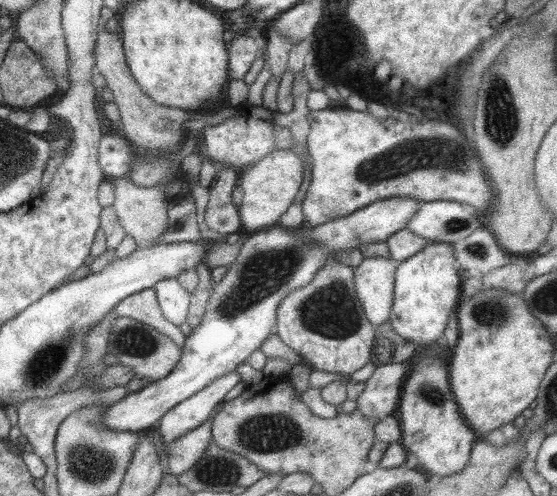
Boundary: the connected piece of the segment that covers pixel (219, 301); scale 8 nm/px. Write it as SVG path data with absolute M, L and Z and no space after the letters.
M392 197L370 203L350 216L337 218L314 227L302 226L289 229L277 224L264 230L250 232L247 242L243 244L236 260L227 267L225 277L215 283L202 322L185 337L182 356L172 372L166 378L148 383L137 393L131 392L126 398L110 404L103 412L101 421L108 428L119 431L145 432L154 428L168 410L190 398L199 390L206 388L210 382L236 370L239 364L247 362L248 356L260 348L261 344L271 336L270 330L277 324L276 312L278 312L281 300L299 286L310 283L320 267L335 260L335 256L330 253L330 250L357 250L363 244L376 241L385 242L390 235L407 226L407 222L410 222L410 219L416 214L420 203L422 203L421 200L412 197Z

